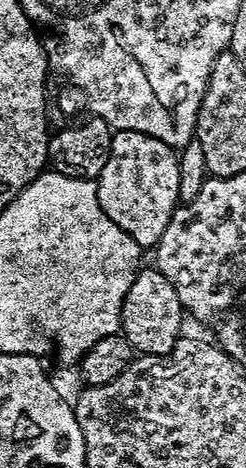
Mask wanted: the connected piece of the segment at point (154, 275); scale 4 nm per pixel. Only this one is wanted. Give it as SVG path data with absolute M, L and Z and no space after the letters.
M154 265L139 271L136 281L132 281L132 289L128 289L128 297L124 297L120 328L121 334L134 346L135 352L142 355L172 353L183 334L182 319L184 312L180 297L176 297L176 289L172 289L172 281L168 281L168 277L164 277L164 273L160 273Z

